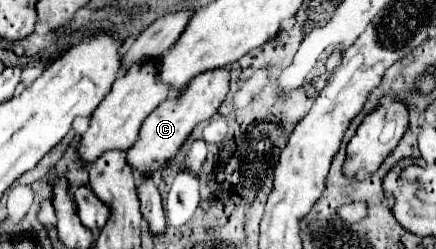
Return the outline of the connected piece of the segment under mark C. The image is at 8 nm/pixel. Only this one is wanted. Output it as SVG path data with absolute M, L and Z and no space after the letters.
M221 68L221 70L203 72L191 80L191 84L181 92L181 96L165 100L145 118L139 132L139 140L127 150L127 164L137 176L137 182L145 178L153 178L153 180L161 178L161 172L177 156L185 140L191 136L193 128L199 122L209 120L217 112L217 108L227 96L227 90L229 90L229 70Z

